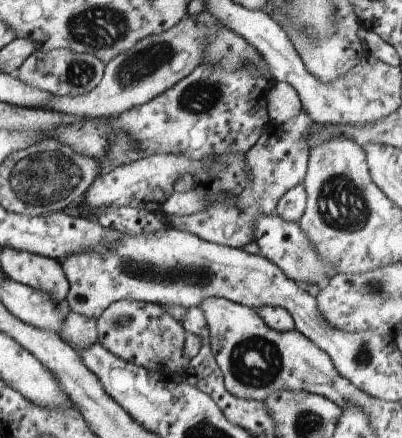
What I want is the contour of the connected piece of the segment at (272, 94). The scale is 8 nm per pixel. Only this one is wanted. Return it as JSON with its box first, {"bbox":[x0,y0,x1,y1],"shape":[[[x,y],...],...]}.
{"bbox":[267,82,302,125],"shape":[[[275,82],[268,91],[267,111],[276,123],[285,125],[289,119],[297,117],[302,110],[302,103],[297,91],[285,82]]]}

